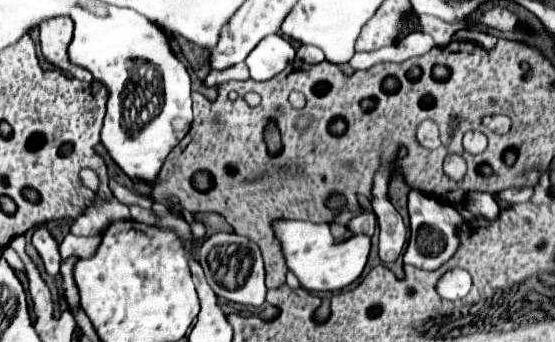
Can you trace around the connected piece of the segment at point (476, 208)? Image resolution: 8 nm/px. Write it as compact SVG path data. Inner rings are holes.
M470 193L466 197L466 205L464 209L460 209L462 213L466 211L472 211L474 215L482 215L486 219L496 219L498 213L500 213L500 207L496 203L496 199L488 193Z

